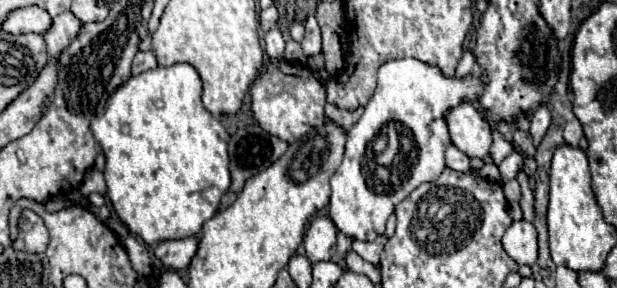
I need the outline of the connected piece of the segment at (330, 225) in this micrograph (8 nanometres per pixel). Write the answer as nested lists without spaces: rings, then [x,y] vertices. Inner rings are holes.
[[[316,216],[310,222],[304,236],[304,248],[312,264],[332,258],[334,246],[336,246],[336,234],[338,234],[338,228],[328,216]]]

